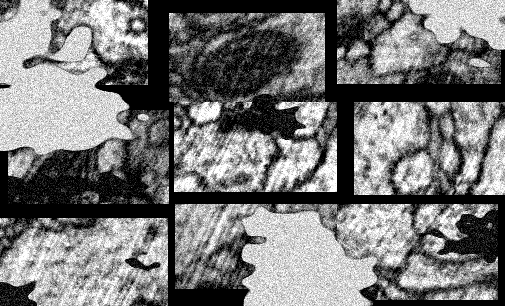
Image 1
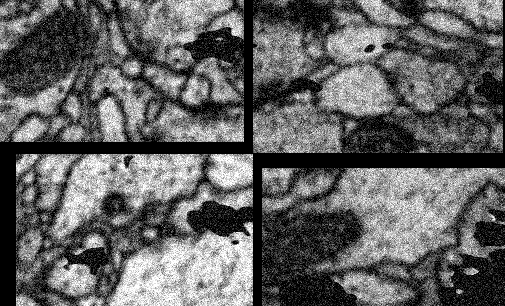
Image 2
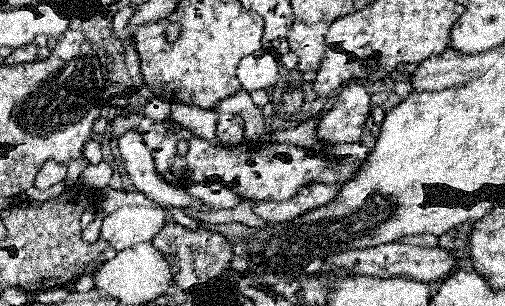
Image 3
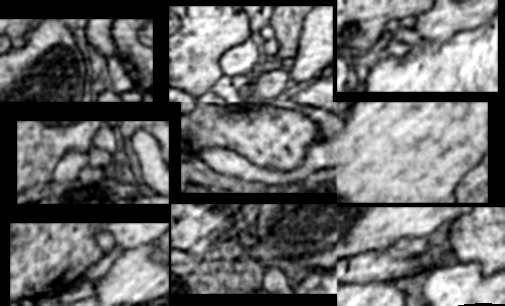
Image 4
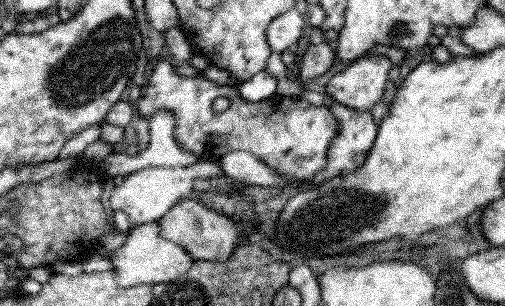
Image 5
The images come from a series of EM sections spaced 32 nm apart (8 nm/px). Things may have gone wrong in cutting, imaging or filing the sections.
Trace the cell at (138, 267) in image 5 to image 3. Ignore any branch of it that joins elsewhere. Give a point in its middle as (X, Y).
(135, 277)

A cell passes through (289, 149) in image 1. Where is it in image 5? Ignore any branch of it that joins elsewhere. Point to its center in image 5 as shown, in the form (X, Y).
(356, 134)

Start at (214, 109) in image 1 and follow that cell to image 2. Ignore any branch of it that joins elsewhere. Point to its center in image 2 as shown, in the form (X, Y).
(196, 93)

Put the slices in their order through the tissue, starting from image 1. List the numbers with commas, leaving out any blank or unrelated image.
1, 5, 4, 2, 3

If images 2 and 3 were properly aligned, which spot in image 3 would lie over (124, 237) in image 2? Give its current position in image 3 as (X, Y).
(381, 93)

